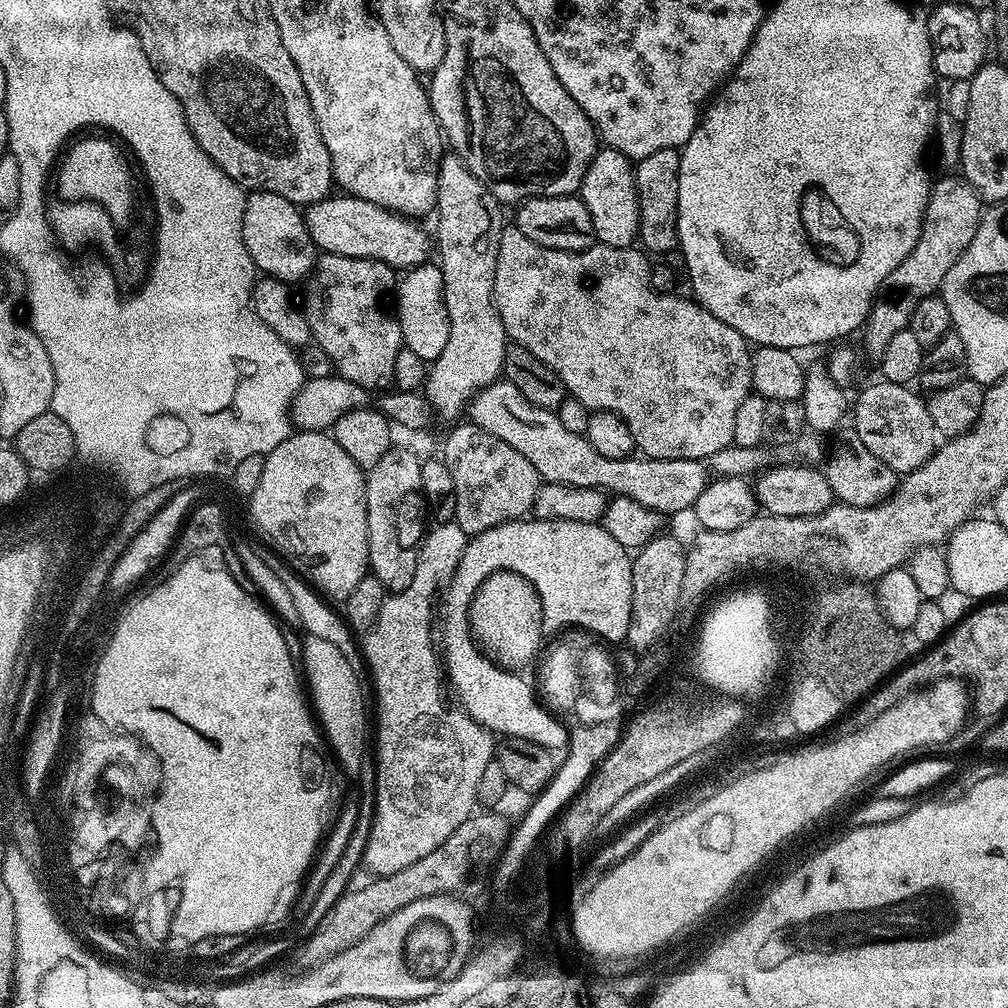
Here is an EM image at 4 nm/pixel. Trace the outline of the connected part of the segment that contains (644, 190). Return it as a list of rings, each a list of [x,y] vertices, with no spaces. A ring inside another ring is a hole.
[[[677,149],[654,150],[646,158],[635,161],[636,193],[640,215],[639,243],[648,254],[665,254],[678,248],[678,170],[680,153]],[[644,243],[644,244],[643,244]]]

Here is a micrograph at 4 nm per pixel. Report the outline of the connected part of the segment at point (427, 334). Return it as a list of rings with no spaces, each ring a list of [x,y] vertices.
[[[439,263],[417,264],[399,277],[394,289],[394,315],[403,347],[414,350],[418,358],[429,362],[442,354],[446,342],[450,342],[450,318],[444,301],[444,279]]]

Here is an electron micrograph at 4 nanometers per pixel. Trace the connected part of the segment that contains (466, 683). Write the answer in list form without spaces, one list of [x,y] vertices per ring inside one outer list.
[[[521,518],[518,520],[510,520],[505,524],[500,524],[496,528],[491,528],[490,530],[486,530],[480,536],[469,539],[468,546],[466,549],[467,554],[458,562],[458,566],[456,567],[456,572],[452,575],[451,580],[447,581],[446,591],[442,596],[442,603],[444,602],[444,652],[442,648],[442,664],[446,669],[446,680],[452,683],[452,688],[456,691],[456,696],[460,700],[464,700],[464,705],[462,705],[463,711],[470,717],[472,720],[476,721],[477,724],[482,725],[484,728],[488,729],[489,732],[493,734],[499,734],[501,732],[502,737],[504,738],[515,738],[517,740],[529,740],[530,743],[540,744],[542,747],[546,749],[563,749],[568,742],[568,731],[564,727],[564,725],[560,722],[557,717],[548,713],[547,711],[541,710],[537,711],[536,707],[533,707],[532,699],[530,699],[527,690],[521,686],[516,680],[511,680],[509,676],[503,676],[501,672],[495,672],[493,668],[489,668],[488,664],[484,663],[484,660],[480,660],[478,655],[473,653],[474,644],[470,642],[470,639],[467,638],[466,634],[466,596],[468,594],[468,587],[470,584],[470,576],[467,576],[466,573],[471,571],[471,575],[476,577],[481,575],[484,568],[489,568],[490,566],[507,566],[510,568],[516,568],[518,571],[523,573],[526,579],[529,576],[532,578],[529,580],[533,582],[536,580],[536,584],[540,584],[541,600],[546,602],[546,607],[548,611],[548,625],[561,624],[561,621],[581,621],[585,624],[593,626],[593,628],[599,629],[600,632],[607,634],[610,637],[620,636],[622,632],[624,632],[625,624],[630,619],[631,612],[631,578],[632,578],[632,564],[633,557],[630,555],[629,549],[624,548],[619,542],[615,541],[610,533],[604,528],[603,523],[597,522],[595,524],[587,524],[586,522],[574,522],[573,520],[542,520],[539,518]]]

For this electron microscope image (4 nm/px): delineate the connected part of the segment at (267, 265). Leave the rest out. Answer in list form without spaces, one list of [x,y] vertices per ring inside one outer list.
[[[252,190],[245,195],[242,238],[257,269],[264,276],[272,276],[275,280],[303,281],[318,259],[316,244],[310,238],[308,227],[304,225],[304,212],[282,198],[282,194]]]

